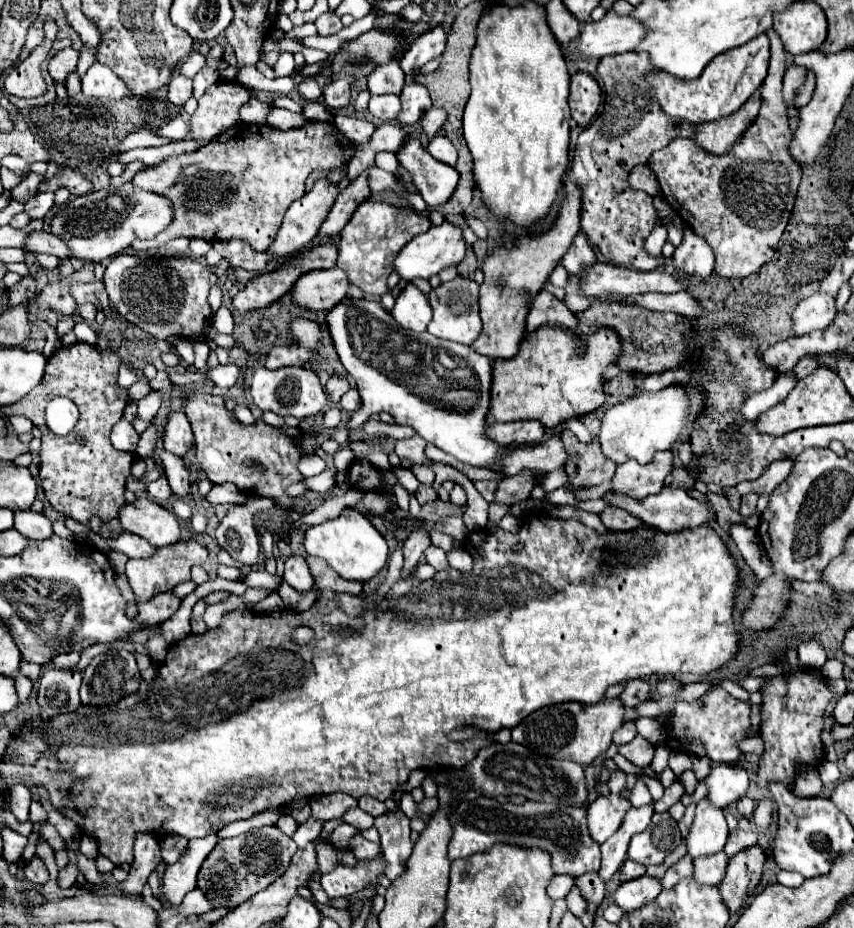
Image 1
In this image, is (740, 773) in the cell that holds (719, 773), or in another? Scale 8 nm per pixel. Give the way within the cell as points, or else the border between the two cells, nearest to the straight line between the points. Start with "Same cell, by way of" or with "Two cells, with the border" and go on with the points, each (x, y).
Same cell, by way of (732, 780)

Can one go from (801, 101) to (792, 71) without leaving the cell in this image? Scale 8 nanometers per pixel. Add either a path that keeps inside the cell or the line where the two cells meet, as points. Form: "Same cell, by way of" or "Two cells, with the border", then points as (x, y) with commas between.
Two cells, with the border (792, 106), (792, 100), (795, 91), (799, 89), (799, 87), (801, 87), (803, 83), (805, 83), (809, 71)

